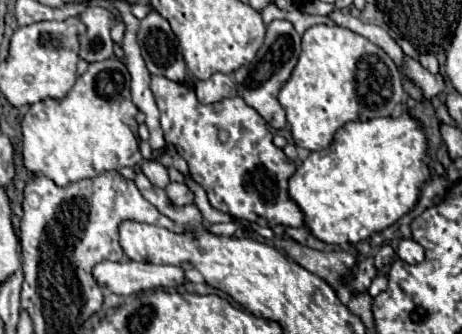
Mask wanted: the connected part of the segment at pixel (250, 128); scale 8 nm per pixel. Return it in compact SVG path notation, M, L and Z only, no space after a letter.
M152 76L150 88L162 114L164 140L174 144L178 154L188 162L190 176L206 190L214 208L260 226L304 226L302 212L286 198L286 182L296 166L272 144L264 118L252 106L240 96L206 106L196 100L192 86L162 76Z

